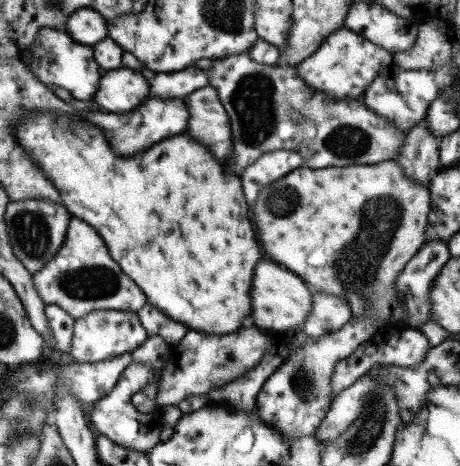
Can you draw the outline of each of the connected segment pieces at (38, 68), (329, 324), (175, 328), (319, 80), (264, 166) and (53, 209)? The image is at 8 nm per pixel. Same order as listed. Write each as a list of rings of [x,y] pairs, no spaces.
[[[42,27],[34,42],[20,51],[19,65],[26,66],[46,87],[52,90],[52,85],[66,88],[73,98],[90,101],[98,90],[100,68],[95,62],[92,46],[78,44],[63,29]]]
[[[311,290],[312,309],[302,326],[308,338],[336,331],[352,318],[350,305],[342,297]]]
[[[146,303],[137,312],[142,326],[149,336],[160,335],[172,346],[180,343],[184,335],[189,331],[186,325],[178,323],[166,316],[160,309],[150,303]]]
[[[344,26],[328,35],[316,52],[296,66],[296,71],[308,85],[332,98],[358,99],[378,76],[380,69],[390,63],[393,63],[392,53]]]
[[[276,150],[262,154],[254,163],[249,164],[242,174],[242,186],[244,196],[248,200],[248,206],[254,206],[260,190],[274,180],[286,176],[288,172],[304,165],[304,159],[298,151]]]
[[[46,199],[11,201],[7,204],[4,221],[8,227],[12,250],[31,273],[44,268],[44,264],[52,260],[60,250],[60,246],[64,244],[71,217],[64,205]]]

